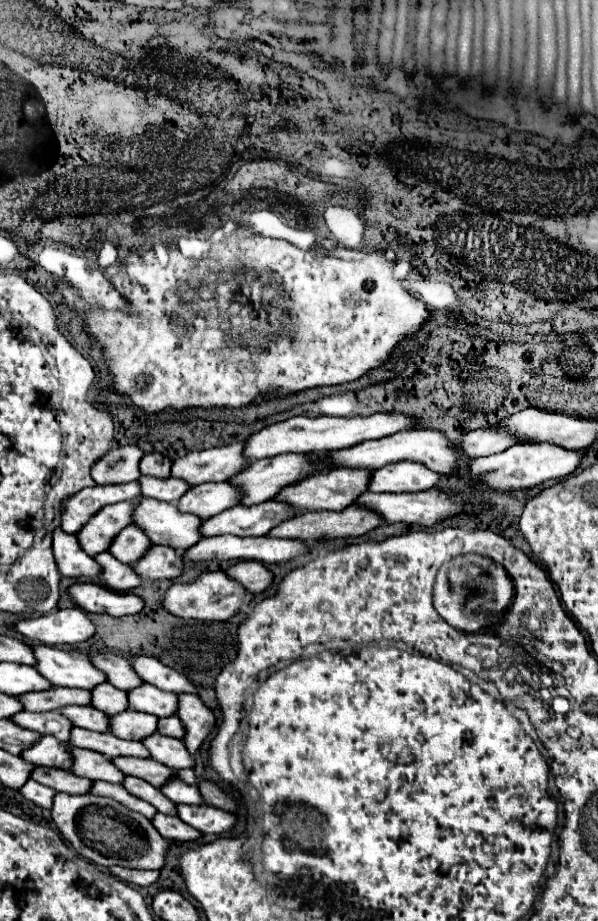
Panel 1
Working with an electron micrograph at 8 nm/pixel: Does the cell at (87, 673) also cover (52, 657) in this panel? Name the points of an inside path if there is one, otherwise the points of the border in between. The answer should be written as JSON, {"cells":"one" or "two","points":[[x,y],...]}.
{"cells":"one","points":[[61,672],[48,662]]}

